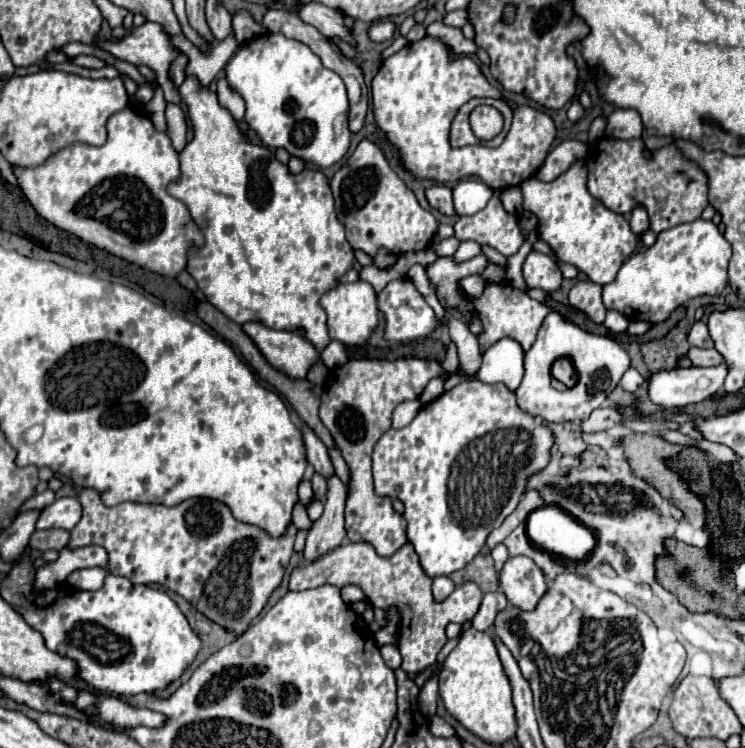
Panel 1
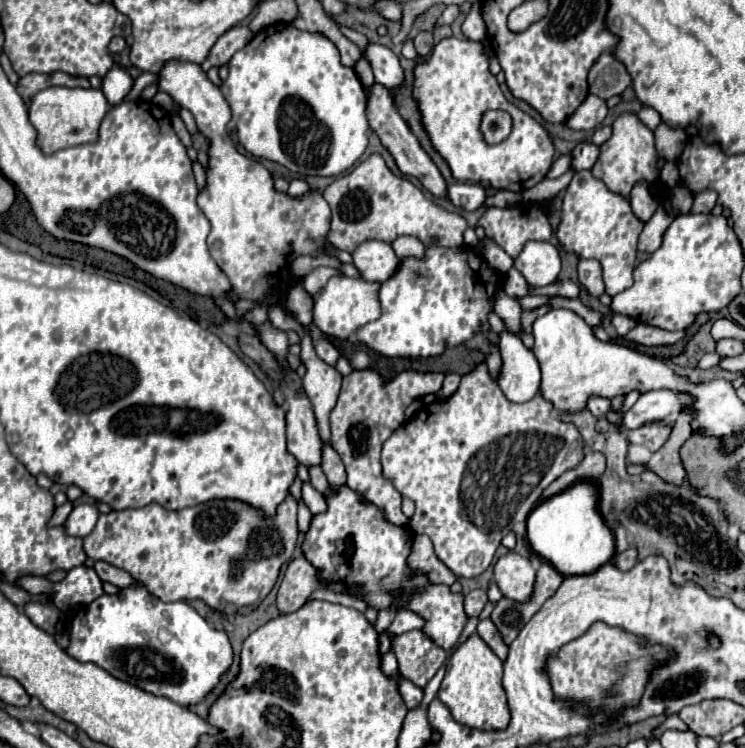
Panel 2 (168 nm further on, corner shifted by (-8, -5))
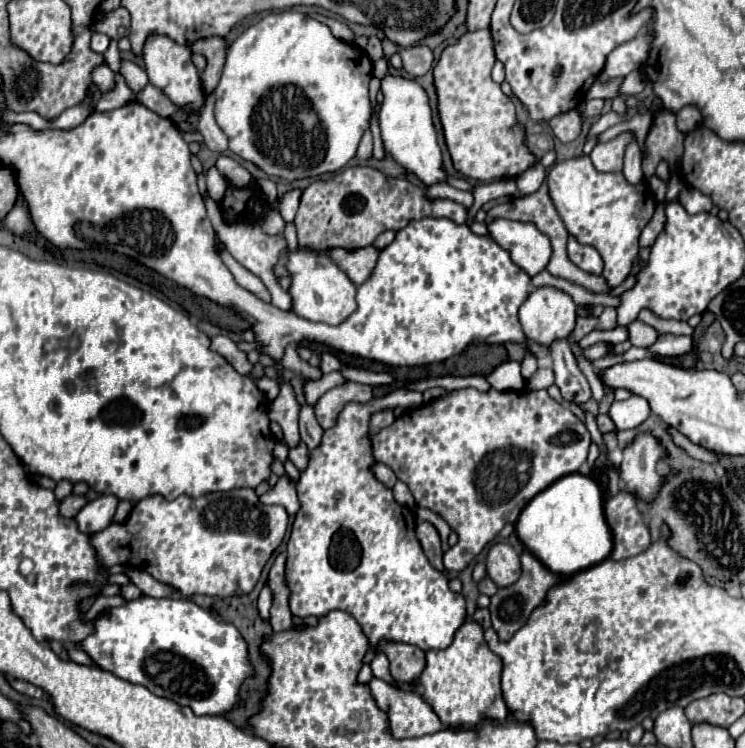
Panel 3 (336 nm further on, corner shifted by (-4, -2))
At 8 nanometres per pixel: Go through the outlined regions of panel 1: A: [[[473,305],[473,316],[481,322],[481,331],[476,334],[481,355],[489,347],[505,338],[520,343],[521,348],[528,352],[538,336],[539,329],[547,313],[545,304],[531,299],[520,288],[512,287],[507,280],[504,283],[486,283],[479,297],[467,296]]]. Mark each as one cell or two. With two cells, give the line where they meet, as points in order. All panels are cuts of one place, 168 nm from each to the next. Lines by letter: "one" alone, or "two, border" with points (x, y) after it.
A: one

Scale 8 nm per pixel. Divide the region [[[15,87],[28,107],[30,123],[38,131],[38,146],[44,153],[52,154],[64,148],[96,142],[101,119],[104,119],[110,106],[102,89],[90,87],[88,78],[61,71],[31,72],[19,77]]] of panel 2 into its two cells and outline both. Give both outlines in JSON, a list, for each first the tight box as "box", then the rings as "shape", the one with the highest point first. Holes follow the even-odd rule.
[{"box":[15,72,90,107],"shape":[[[31,72],[31,74],[19,77],[18,83],[15,85],[27,107],[29,107],[32,98],[34,98],[38,92],[52,86],[88,89],[90,87],[90,82],[89,79],[84,76],[72,76],[67,74],[67,72]]]},{"box":[28,86,110,154],"shape":[[[63,86],[45,88],[32,98],[28,107],[30,123],[35,125],[38,131],[38,146],[46,154],[79,146],[79,144],[96,142],[98,127],[108,110],[110,106],[102,89],[92,87],[88,89]]]}]

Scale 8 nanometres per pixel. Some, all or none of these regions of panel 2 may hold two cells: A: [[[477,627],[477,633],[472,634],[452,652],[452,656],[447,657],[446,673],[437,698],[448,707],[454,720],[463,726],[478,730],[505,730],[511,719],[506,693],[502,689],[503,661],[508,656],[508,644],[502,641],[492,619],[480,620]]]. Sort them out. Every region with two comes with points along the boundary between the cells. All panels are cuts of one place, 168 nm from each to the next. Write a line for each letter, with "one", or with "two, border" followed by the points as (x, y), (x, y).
A: two, border (477, 633), (489, 647), (502, 661)

